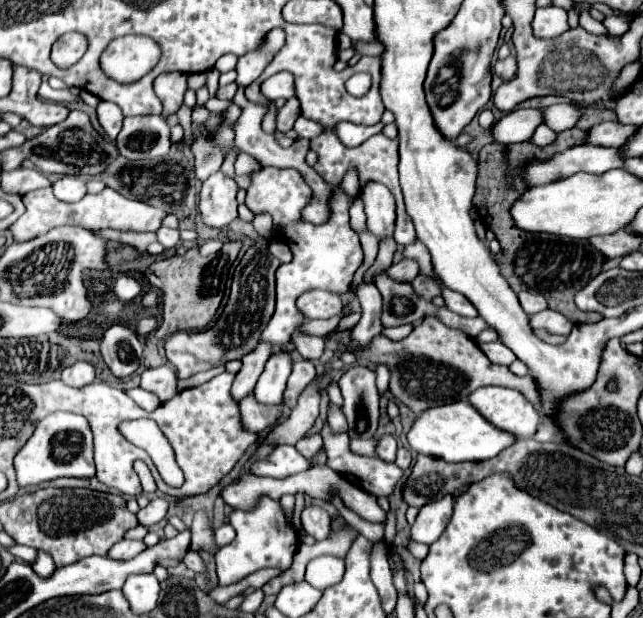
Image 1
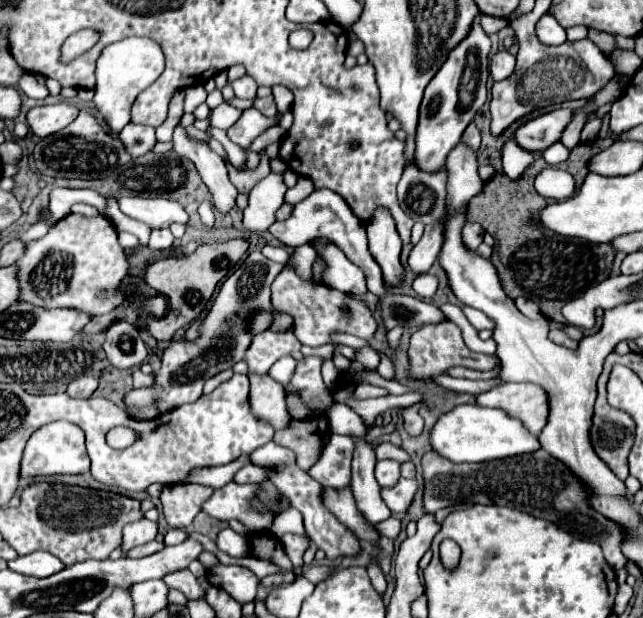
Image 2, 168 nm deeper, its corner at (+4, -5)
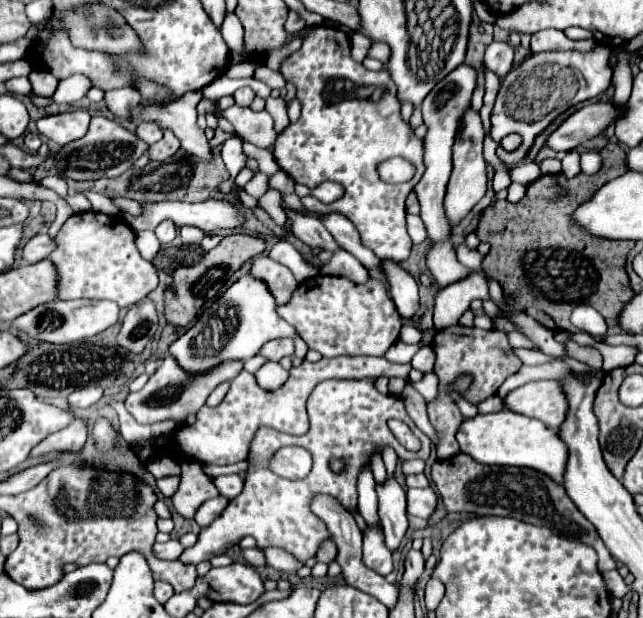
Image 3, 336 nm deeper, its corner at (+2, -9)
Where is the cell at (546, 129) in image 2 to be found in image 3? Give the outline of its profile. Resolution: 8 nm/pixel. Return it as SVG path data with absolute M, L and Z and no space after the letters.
M593 103L585 105L573 115L569 115L545 141L545 147L553 151L569 151L581 145L587 139L593 139L597 133L607 129L623 109L615 109L611 103Z

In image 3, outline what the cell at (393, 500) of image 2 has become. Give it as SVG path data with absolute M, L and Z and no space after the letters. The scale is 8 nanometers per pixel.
M431 487L407 489L407 513L409 515L429 519L429 515L435 509L435 503L437 503L437 495Z

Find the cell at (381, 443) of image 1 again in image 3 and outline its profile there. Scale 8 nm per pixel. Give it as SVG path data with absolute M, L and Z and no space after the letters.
M387 477L377 485L379 497L379 519L385 531L385 543L393 551L399 547L405 531L407 531L407 511L405 511L405 489L395 481L395 477Z

